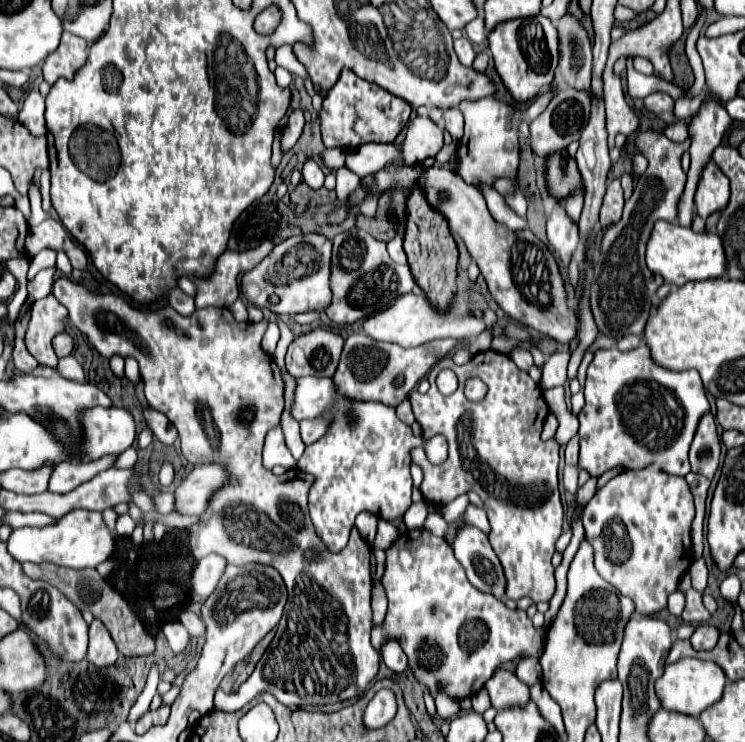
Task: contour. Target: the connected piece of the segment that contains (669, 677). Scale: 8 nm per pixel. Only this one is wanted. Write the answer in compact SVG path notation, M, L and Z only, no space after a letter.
M681 658L673 664L667 664L665 674L655 682L655 690L661 702L661 708L671 710L671 712L681 712L693 718L697 718L701 710L715 704L721 698L723 688L725 688L723 670L715 662L703 662L697 658Z

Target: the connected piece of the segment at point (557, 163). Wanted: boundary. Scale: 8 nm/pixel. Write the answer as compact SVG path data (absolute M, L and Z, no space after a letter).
M567 150L547 154L545 184L553 198L567 198L571 192L583 188L583 178L577 170L577 162L567 154Z

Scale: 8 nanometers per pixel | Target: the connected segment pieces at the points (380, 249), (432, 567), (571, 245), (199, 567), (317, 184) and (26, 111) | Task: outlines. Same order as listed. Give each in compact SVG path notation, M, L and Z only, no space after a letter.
M353 228L333 238L331 258L331 290L333 298L325 308L325 314L335 324L353 324L355 320L385 310L397 296L411 292L415 286L409 266L397 266L387 254L385 242L375 240L365 230Z
M429 530L403 532L395 544L387 550L387 564L381 578L385 588L389 610L385 618L385 630L373 630L373 646L377 648L383 638L397 638L403 652L409 658L409 668L417 682L421 682L435 696L437 690L445 690L451 698L463 700L477 694L491 674L505 662L519 656L541 656L545 630L531 624L531 618L523 610L509 610L501 600L477 590L465 576L463 566L455 560L451 544L445 538L433 536Z
M555 202L555 208L551 212L551 218L547 220L547 238L549 244L555 248L555 252L561 258L561 264L569 268L569 262L579 246L579 230L577 224L573 224L561 202Z
M209 554L209 556L201 558L195 564L193 574L191 574L191 590L199 598L205 600L215 590L219 578L221 578L221 572L225 570L225 564L227 564L225 558L217 556L217 554Z
M315 160L305 162L305 166L303 166L303 182L305 182L309 188L319 190L319 188L323 186L323 178L325 178L325 174L323 174L321 166L319 166Z
M31 88L31 92L27 94L25 102L23 102L23 108L19 112L19 122L35 136L41 136L41 134L47 134L47 128L45 128L45 98L41 96L39 88Z

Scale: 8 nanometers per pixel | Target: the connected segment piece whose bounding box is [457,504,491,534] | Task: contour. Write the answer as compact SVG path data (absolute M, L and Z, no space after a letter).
M473 504L467 508L465 516L463 516L461 520L457 520L457 522L463 522L463 524L471 522L471 524L473 524L473 526L477 526L477 528L479 528L483 534L489 534L489 530L491 530L485 510L483 510L483 508L477 508L477 506L473 506Z

